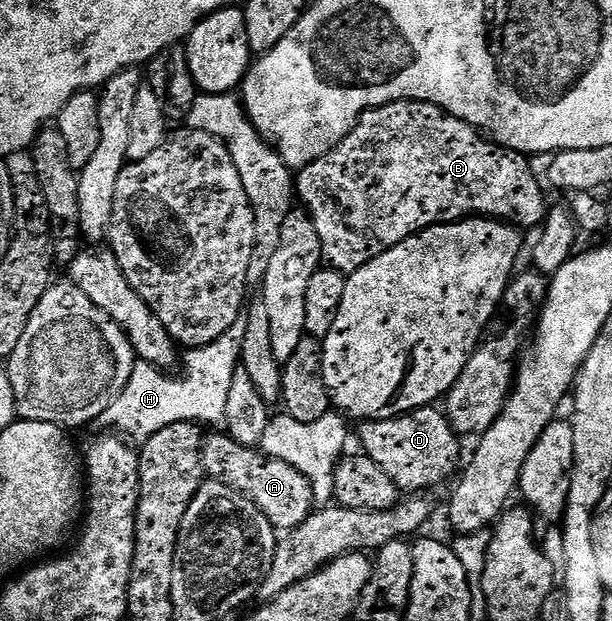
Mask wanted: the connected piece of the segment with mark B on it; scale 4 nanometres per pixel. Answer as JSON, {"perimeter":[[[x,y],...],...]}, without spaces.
{"perimeter":[[[396,100],[390,104],[385,104],[381,108],[371,108],[365,112],[357,123],[349,129],[349,133],[341,139],[327,154],[323,154],[315,162],[311,162],[307,167],[300,169],[295,176],[295,192],[305,205],[304,211],[312,220],[321,243],[321,259],[333,271],[348,274],[359,270],[367,262],[379,258],[387,250],[391,250],[399,242],[403,242],[408,236],[414,236],[416,232],[421,232],[425,228],[431,228],[434,224],[456,224],[457,221],[466,218],[496,218],[502,222],[508,222],[514,226],[521,224],[533,224],[537,226],[542,223],[543,215],[547,210],[547,203],[541,197],[541,184],[537,181],[537,176],[533,173],[533,168],[528,164],[526,157],[520,152],[513,152],[501,144],[494,144],[492,140],[486,138],[477,129],[462,120],[456,120],[449,113],[434,104],[428,104],[422,100]]]}

